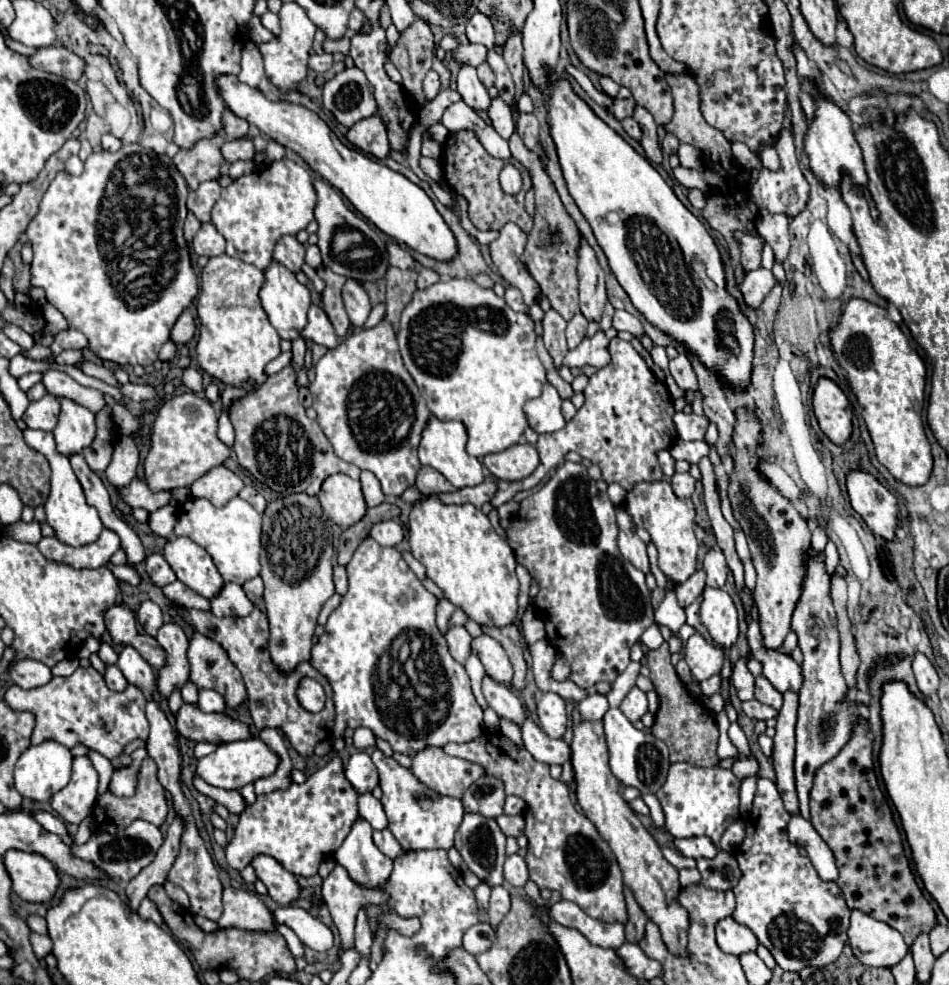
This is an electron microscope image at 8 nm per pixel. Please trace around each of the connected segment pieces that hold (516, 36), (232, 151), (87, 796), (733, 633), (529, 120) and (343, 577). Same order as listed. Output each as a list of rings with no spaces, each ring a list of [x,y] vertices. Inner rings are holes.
[[[510,33],[504,45],[504,61],[512,73],[512,79],[516,83],[516,99],[522,93],[522,73],[524,73],[524,63],[522,63],[522,35],[520,33]]]
[[[236,139],[236,141],[226,141],[222,145],[222,155],[228,163],[234,163],[238,159],[252,159],[254,157],[254,145],[248,139]]]
[[[76,757],[72,763],[70,783],[52,797],[50,805],[66,823],[80,825],[92,813],[96,793],[98,793],[96,769],[92,767],[88,757]]]
[[[704,589],[700,621],[710,631],[714,643],[730,649],[738,639],[738,613],[730,595],[722,589]]]
[[[520,113],[518,117],[518,123],[516,123],[516,131],[518,135],[522,137],[524,145],[530,149],[530,151],[536,151],[538,147],[538,131],[540,131],[540,125],[538,125],[538,119],[534,113]]]
[[[342,565],[334,567],[334,585],[336,585],[336,593],[340,593],[340,595],[344,595],[348,589],[348,575]]]

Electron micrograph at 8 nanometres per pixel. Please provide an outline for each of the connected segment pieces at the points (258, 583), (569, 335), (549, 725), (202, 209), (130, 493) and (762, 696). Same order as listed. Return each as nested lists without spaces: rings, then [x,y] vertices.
[[[254,577],[254,579],[246,581],[242,587],[244,587],[244,591],[246,591],[246,595],[248,595],[250,601],[256,601],[256,599],[262,597],[264,585],[262,585],[262,579],[260,579],[260,577]]]
[[[582,313],[574,315],[570,321],[568,321],[568,329],[566,329],[566,339],[568,339],[568,349],[574,349],[578,347],[578,343],[586,337],[586,327],[588,327],[588,321]]]
[[[544,693],[536,715],[540,719],[540,727],[548,737],[562,737],[566,731],[566,721],[568,721],[568,713],[566,713],[566,701],[556,695],[556,693]]]
[[[206,181],[198,189],[190,191],[188,201],[186,201],[188,211],[192,211],[200,223],[206,223],[210,221],[210,211],[214,203],[218,201],[218,197],[220,197],[218,181]]]
[[[132,479],[132,483],[120,491],[120,499],[124,503],[128,503],[130,507],[142,507],[150,513],[164,507],[166,503],[169,503],[171,497],[169,491],[152,493],[148,485],[140,479]]]
[[[756,677],[756,699],[774,709],[782,707],[782,693],[776,691],[766,677]]]

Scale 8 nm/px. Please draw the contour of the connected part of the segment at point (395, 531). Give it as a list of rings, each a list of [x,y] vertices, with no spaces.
[[[390,519],[390,521],[382,521],[382,523],[376,523],[372,529],[370,529],[370,537],[380,543],[380,545],[398,545],[402,539],[404,539],[404,527],[400,521],[396,519]]]

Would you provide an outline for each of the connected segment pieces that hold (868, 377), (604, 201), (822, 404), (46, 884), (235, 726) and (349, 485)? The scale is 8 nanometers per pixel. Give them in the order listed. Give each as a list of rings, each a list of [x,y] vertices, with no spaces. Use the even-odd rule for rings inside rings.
[[[864,299],[846,303],[838,327],[830,331],[830,343],[832,349],[844,349],[838,363],[858,397],[878,461],[904,485],[926,485],[932,473],[932,453],[922,425],[926,367],[920,355],[910,349],[908,339],[888,319],[886,309]]]
[[[554,81],[552,85],[550,85],[550,89],[546,91],[546,95],[548,95],[548,117],[550,117],[550,133],[552,133],[552,139],[554,139],[554,143],[556,143],[556,149],[558,149],[558,157],[560,157],[560,165],[562,165],[562,173],[564,173],[564,179],[566,179],[566,183],[568,183],[568,191],[570,191],[570,195],[572,195],[572,199],[576,201],[576,205],[578,205],[578,209],[582,211],[582,215],[586,217],[586,221],[590,223],[590,227],[592,227],[592,231],[594,231],[594,235],[596,235],[596,241],[598,241],[598,245],[602,247],[602,251],[606,253],[606,257],[608,257],[608,263],[610,263],[610,269],[614,271],[614,275],[616,275],[616,279],[618,279],[618,283],[622,285],[622,289],[628,293],[628,297],[630,297],[630,301],[632,301],[632,305],[656,327],[656,329],[660,329],[660,331],[664,331],[666,335],[670,335],[676,343],[680,343],[682,347],[686,347],[712,375],[718,375],[720,377],[720,381],[728,387],[728,389],[732,389],[734,393],[742,393],[742,391],[746,391],[748,389],[748,385],[750,385],[750,375],[752,375],[752,359],[754,359],[754,331],[752,331],[752,325],[750,325],[750,321],[748,321],[748,317],[740,311],[740,305],[738,305],[738,301],[728,293],[728,289],[726,289],[726,273],[724,273],[724,263],[722,263],[722,257],[720,257],[720,251],[718,251],[718,247],[716,247],[716,243],[714,243],[714,239],[710,237],[710,233],[706,231],[706,227],[682,205],[682,201],[674,195],[674,191],[668,187],[668,183],[660,177],[660,173],[642,157],[642,155],[638,155],[616,131],[612,131],[602,119],[598,119],[596,115],[594,115],[594,111],[572,91],[572,87],[570,87],[570,83],[568,81]],[[608,213],[618,213],[620,215],[620,223],[618,225],[610,225],[608,221],[606,221],[606,215]],[[722,309],[726,309],[726,311],[730,311],[732,313],[732,319],[734,319],[734,327],[716,327],[716,315],[722,311]]]
[[[820,377],[812,395],[814,415],[822,433],[836,445],[852,435],[852,411],[842,389],[828,377]]]
[[[12,849],[4,855],[4,865],[20,899],[30,903],[48,903],[52,899],[52,881],[56,881],[52,875],[56,875],[56,869],[46,857]]]
[[[182,705],[176,717],[178,733],[192,741],[238,741],[248,739],[250,731],[244,723],[232,721],[222,713],[204,713],[196,705]]]
[[[336,473],[330,475],[318,493],[318,501],[324,509],[324,515],[340,525],[342,529],[358,523],[366,513],[366,503],[360,491],[360,481]]]

